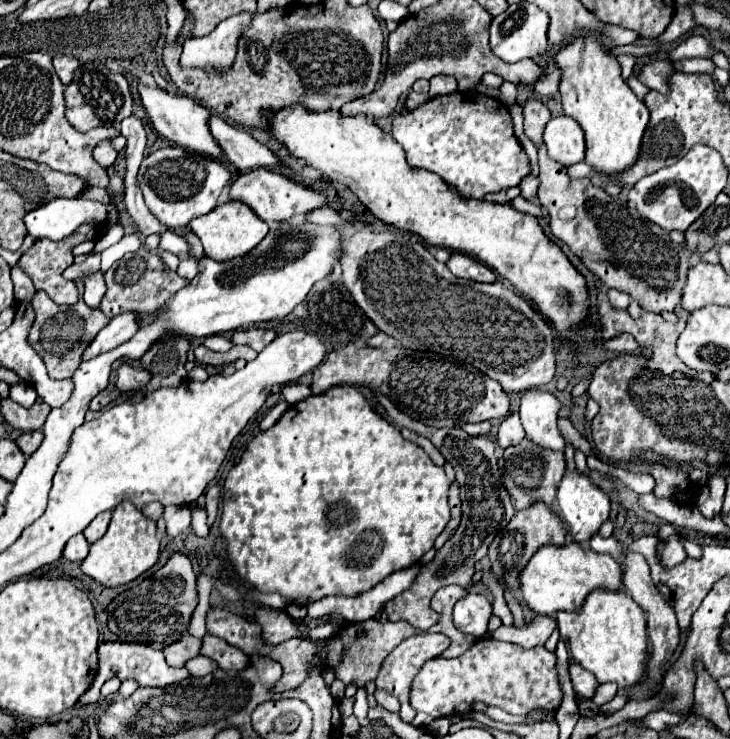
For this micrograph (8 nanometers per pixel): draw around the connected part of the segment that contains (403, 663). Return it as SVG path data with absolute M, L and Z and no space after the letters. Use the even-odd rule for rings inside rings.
M420 633L420 635L414 635L406 641L402 641L384 661L382 665L382 673L378 673L376 677L376 689L382 689L390 695L396 695L398 701L402 703L402 709L400 709L400 717L402 721L410 723L414 719L414 709L410 707L410 691L412 691L412 683L418 675L418 671L422 669L422 665L428 661L428 659L434 659L438 657L442 651L446 651L450 647L450 639L444 635L444 633Z

